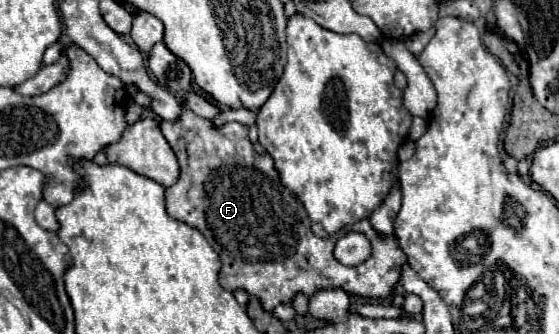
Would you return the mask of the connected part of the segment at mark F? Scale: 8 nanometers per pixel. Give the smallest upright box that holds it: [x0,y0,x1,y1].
[159,104,407,312]

